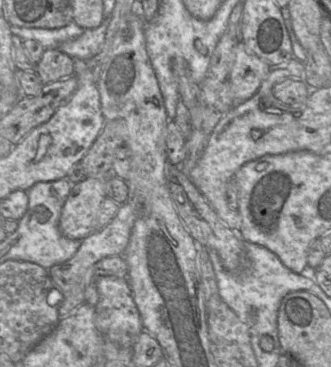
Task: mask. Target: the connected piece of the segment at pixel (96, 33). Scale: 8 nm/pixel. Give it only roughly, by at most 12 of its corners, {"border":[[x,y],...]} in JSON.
{"border":[[109,18],[57,48],[89,60],[105,42]]}

